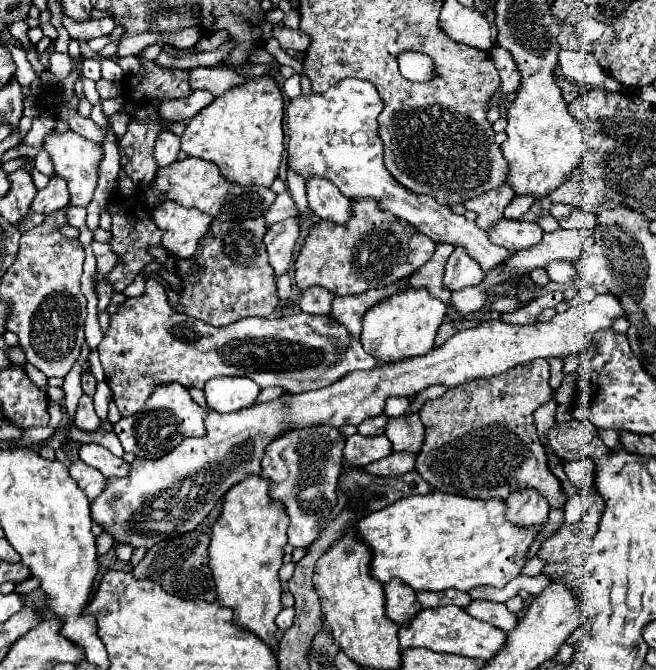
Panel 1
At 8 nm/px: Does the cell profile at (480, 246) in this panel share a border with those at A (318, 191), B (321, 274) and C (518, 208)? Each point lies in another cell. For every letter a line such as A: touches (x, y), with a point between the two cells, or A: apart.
A: touches (331, 183)
B: touches (396, 217)
C: apart

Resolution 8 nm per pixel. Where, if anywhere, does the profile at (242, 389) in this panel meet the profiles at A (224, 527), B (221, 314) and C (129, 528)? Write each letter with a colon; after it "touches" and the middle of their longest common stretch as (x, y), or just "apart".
A: apart
B: apart
C: touches (231, 412)

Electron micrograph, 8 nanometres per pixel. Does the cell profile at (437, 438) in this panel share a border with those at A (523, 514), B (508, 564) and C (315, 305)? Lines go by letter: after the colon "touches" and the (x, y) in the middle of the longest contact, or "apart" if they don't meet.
A: touches (525, 488)
B: touches (467, 496)
C: apart

